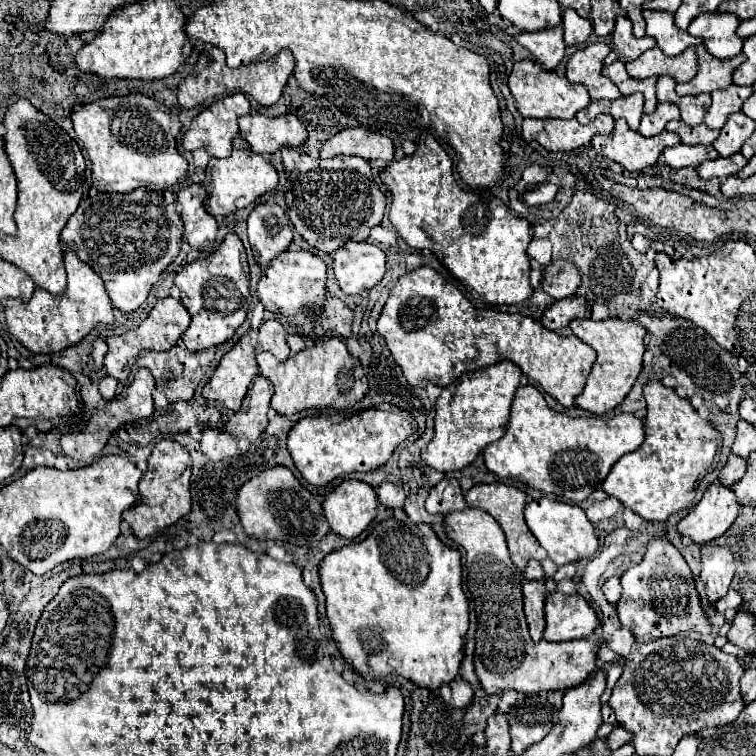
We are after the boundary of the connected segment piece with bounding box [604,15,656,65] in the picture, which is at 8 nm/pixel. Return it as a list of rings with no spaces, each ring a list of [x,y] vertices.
[[[616,17],[616,27],[612,31],[612,51],[606,57],[604,65],[614,63],[614,61],[634,61],[638,59],[644,51],[652,49],[656,45],[656,39],[644,35],[642,39],[636,39],[632,35],[632,21],[628,17]]]

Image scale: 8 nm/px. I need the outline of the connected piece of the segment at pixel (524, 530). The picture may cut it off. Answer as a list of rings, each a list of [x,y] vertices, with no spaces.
[[[482,483],[482,485],[474,485],[472,489],[466,491],[466,503],[470,507],[488,511],[500,523],[500,527],[506,533],[506,543],[508,543],[512,563],[518,569],[524,569],[530,559],[542,561],[546,557],[544,549],[536,541],[536,537],[532,537],[532,531],[528,529],[526,521],[524,521],[524,505],[526,505],[526,493],[524,491],[520,491],[516,487],[510,487],[510,485],[504,485],[504,483],[488,483],[488,485]]]

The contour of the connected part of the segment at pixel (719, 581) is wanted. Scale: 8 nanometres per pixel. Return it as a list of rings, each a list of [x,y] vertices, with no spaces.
[[[702,545],[702,581],[710,601],[718,601],[728,593],[730,581],[736,573],[734,555],[726,547]]]

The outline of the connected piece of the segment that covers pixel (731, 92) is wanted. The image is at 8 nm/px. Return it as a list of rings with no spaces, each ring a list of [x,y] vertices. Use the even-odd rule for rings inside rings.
[[[734,83],[726,89],[716,89],[712,93],[712,105],[704,115],[704,123],[708,123],[708,127],[712,129],[724,127],[726,119],[732,113],[738,113],[750,95],[752,95],[752,87],[740,87]]]

